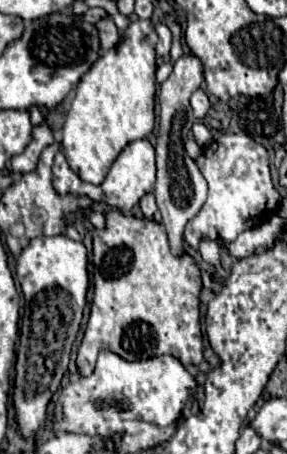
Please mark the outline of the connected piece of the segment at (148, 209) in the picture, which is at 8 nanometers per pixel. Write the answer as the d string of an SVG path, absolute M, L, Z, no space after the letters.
M153 192L145 194L145 196L141 198L139 206L141 206L145 218L153 218L153 214L155 214L155 210L157 210L157 204L155 204L155 196L153 196Z

